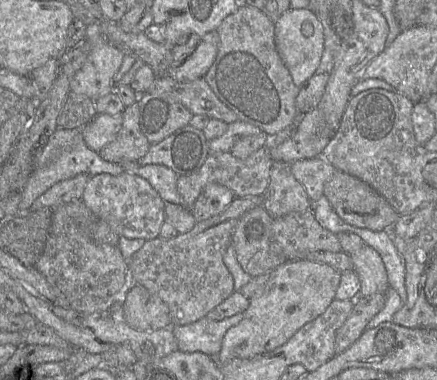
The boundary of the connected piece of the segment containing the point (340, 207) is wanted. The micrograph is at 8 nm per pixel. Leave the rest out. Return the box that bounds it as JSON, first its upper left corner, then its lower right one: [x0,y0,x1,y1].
[324,169,400,230]

